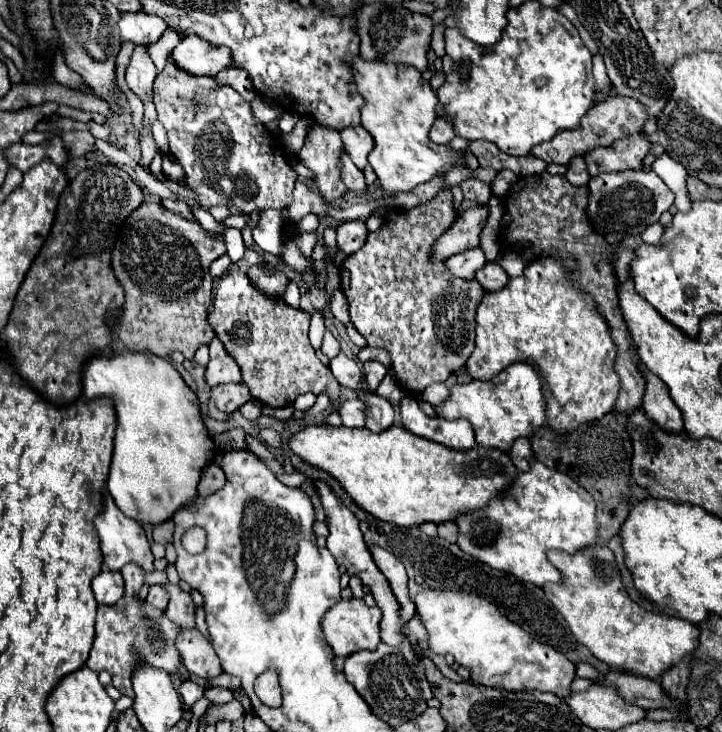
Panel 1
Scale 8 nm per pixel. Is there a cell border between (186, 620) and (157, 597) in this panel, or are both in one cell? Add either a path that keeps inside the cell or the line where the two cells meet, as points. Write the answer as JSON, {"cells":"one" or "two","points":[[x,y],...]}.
{"cells":"two","points":[[163,610],[166,610],[167,604],[169,603],[169,593],[167,592],[167,589],[164,585]]}

